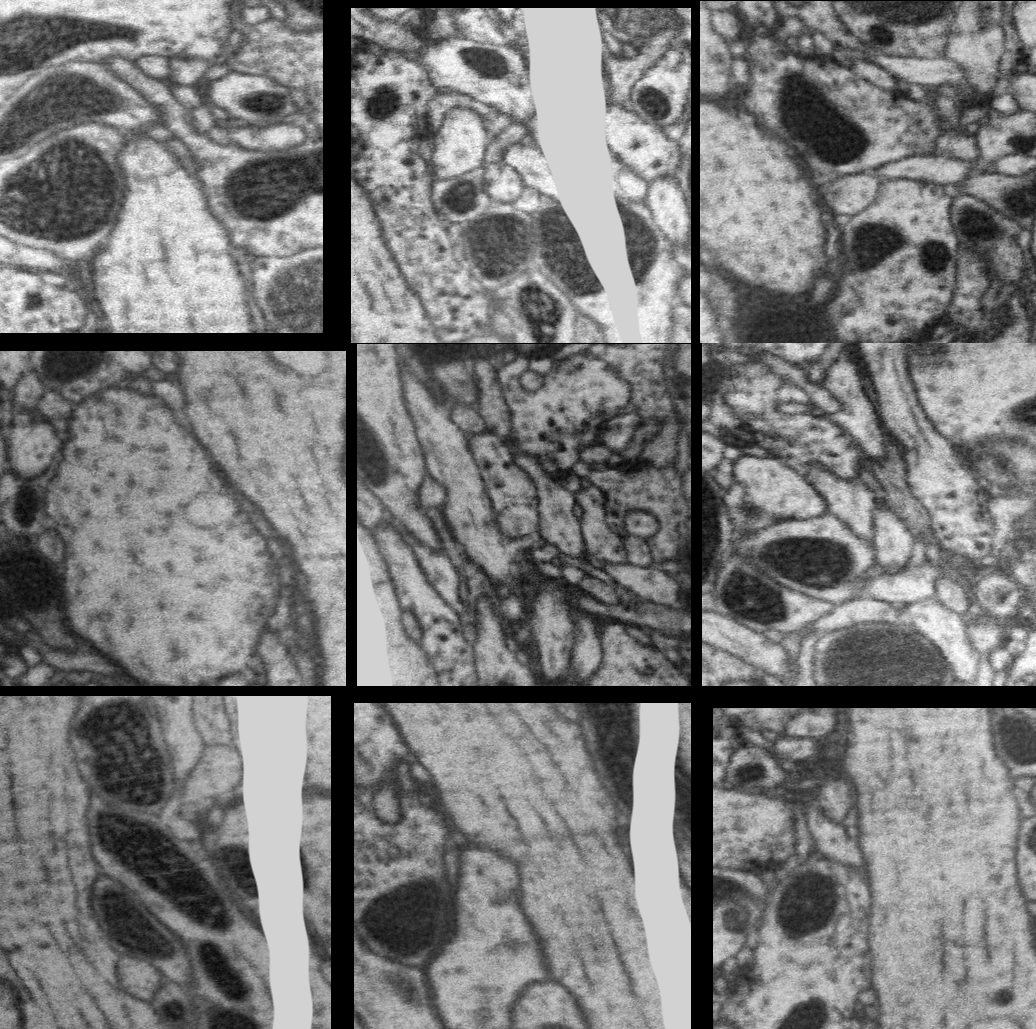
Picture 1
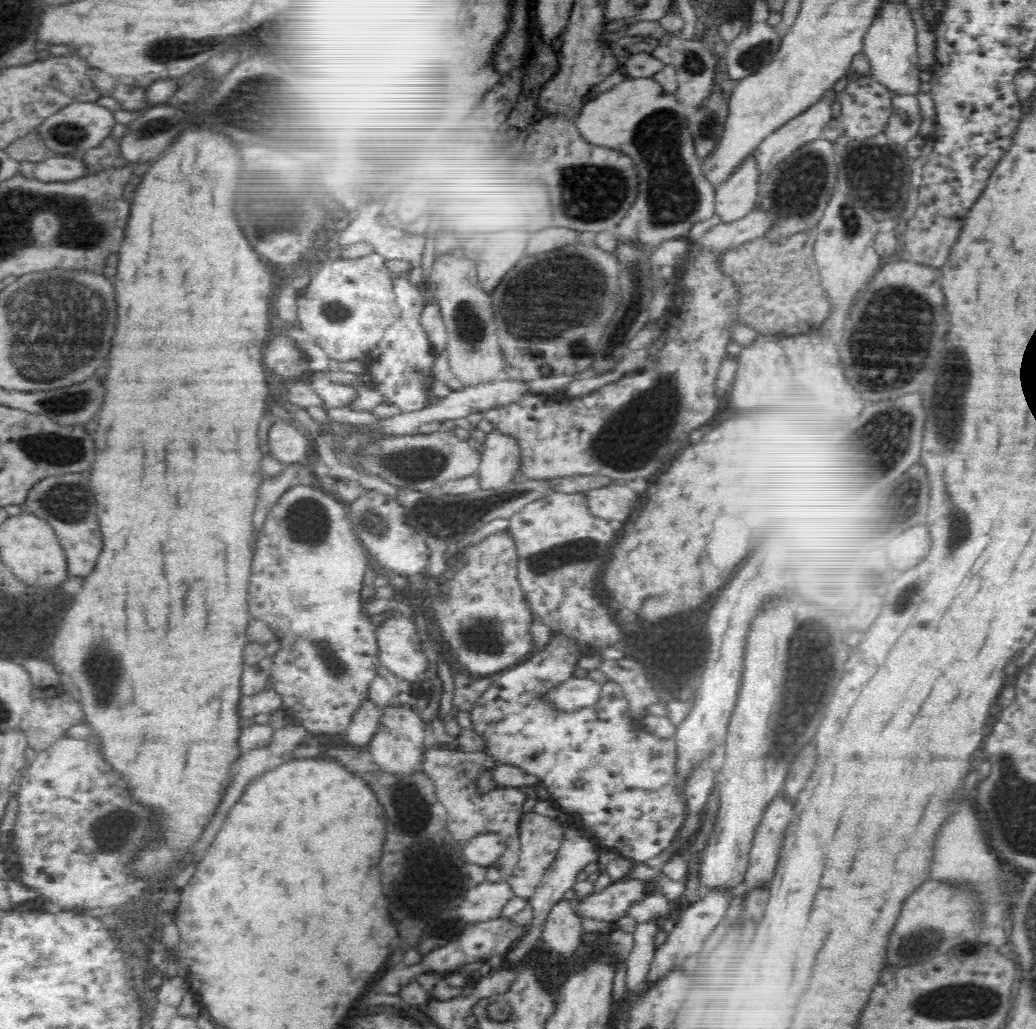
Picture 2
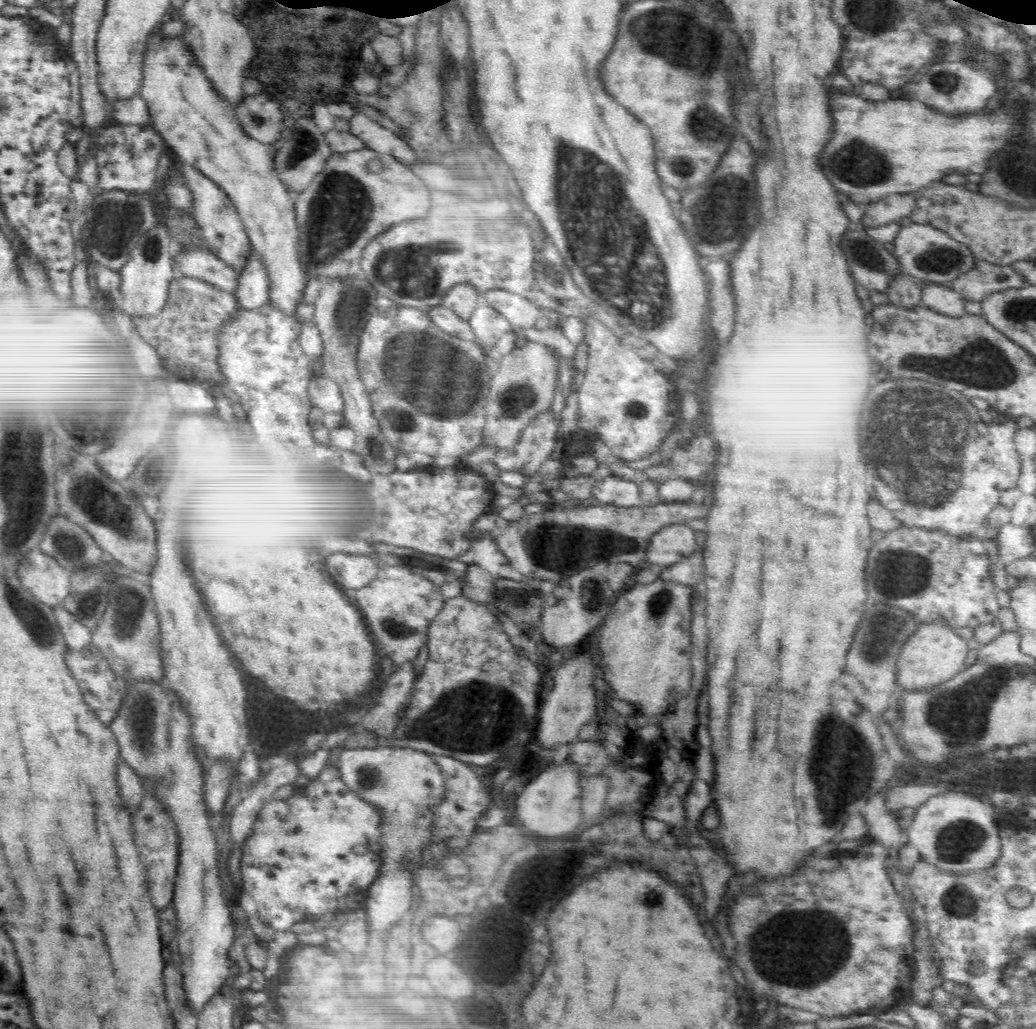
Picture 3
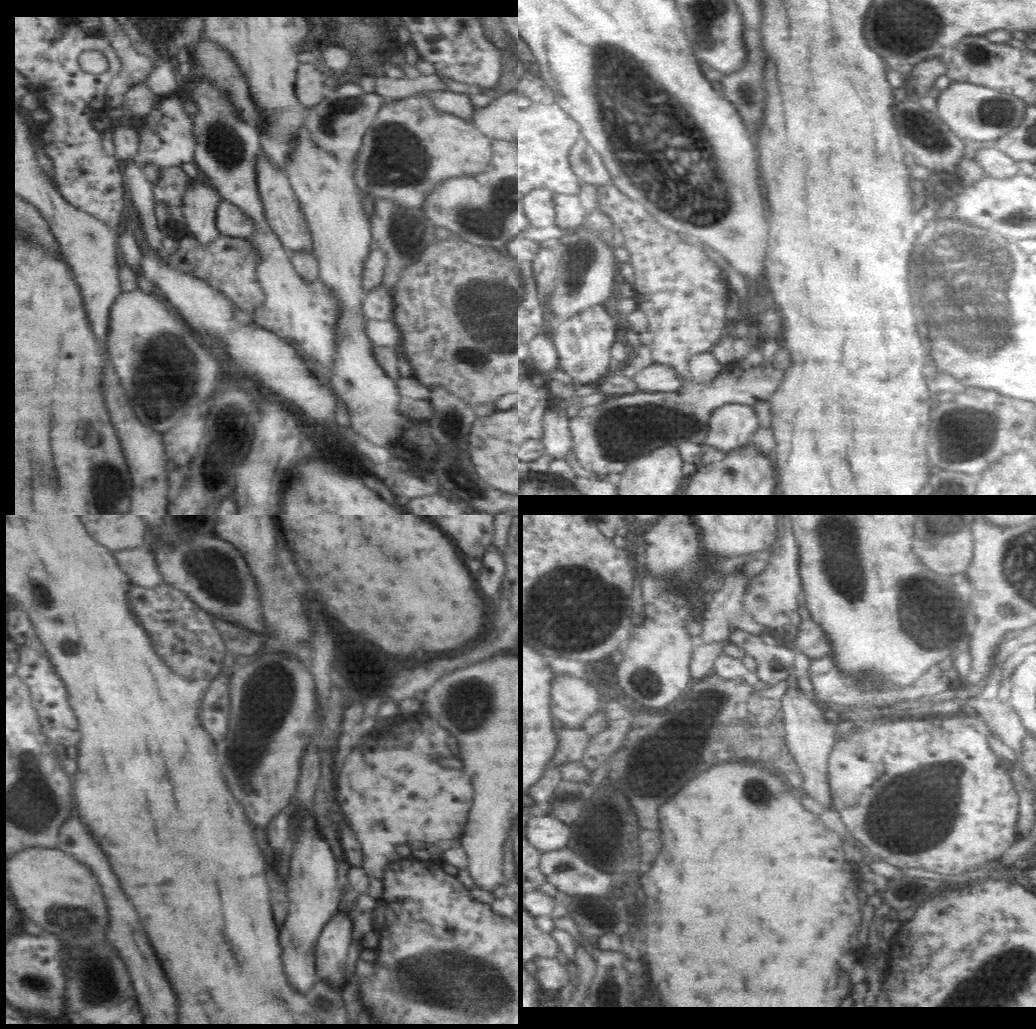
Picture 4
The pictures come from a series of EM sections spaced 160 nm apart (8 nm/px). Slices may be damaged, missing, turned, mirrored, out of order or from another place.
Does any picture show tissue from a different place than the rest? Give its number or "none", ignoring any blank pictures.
none

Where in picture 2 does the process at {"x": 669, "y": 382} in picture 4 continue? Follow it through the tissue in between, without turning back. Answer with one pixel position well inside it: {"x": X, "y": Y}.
{"x": 334, "y": 395}

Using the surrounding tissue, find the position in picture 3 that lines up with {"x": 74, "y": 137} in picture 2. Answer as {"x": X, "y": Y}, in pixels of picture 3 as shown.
{"x": 922, "y": 259}

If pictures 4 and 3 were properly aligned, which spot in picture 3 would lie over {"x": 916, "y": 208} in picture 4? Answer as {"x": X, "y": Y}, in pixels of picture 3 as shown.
{"x": 869, "y": 346}

